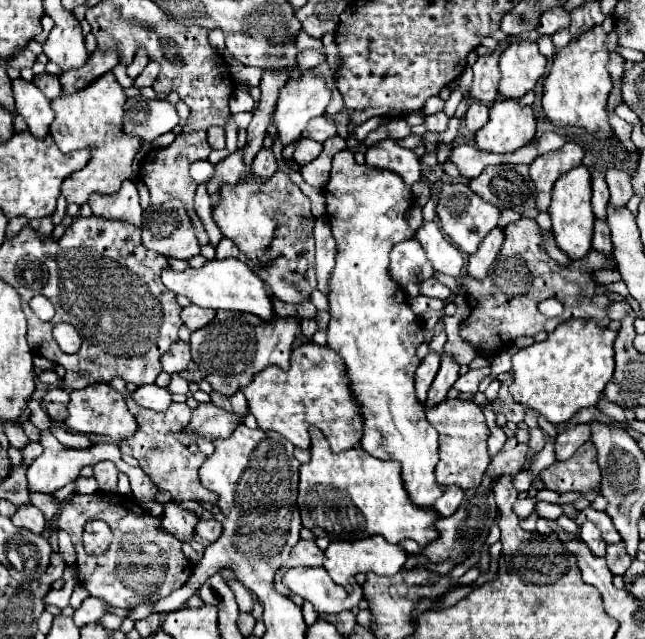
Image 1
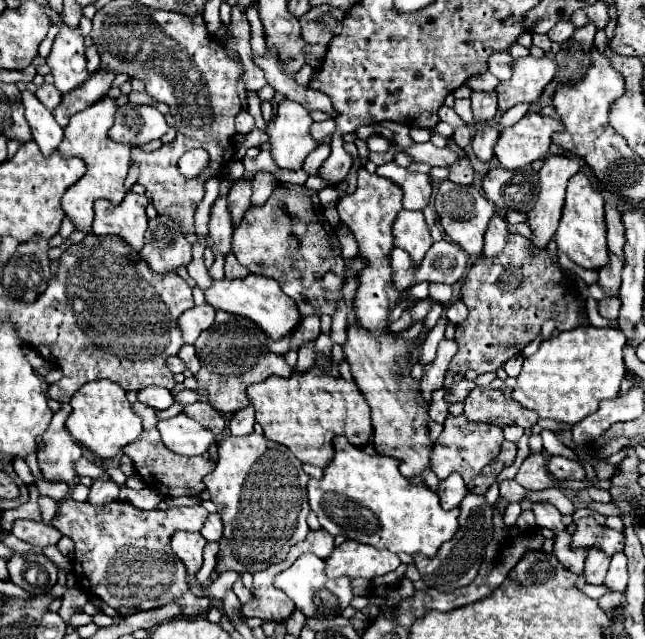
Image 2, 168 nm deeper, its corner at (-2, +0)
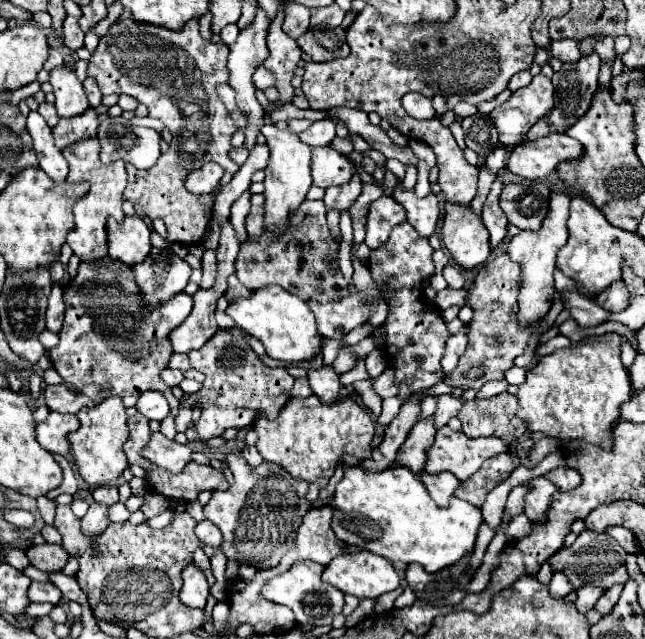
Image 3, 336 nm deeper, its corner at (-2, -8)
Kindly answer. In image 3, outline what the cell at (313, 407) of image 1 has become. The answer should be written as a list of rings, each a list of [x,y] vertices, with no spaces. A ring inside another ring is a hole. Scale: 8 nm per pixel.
[[[309,395],[305,399],[291,397],[277,419],[267,419],[265,415],[257,415],[253,429],[257,431],[257,449],[265,461],[277,463],[285,467],[295,479],[303,479],[307,483],[315,483],[319,489],[327,485],[333,477],[337,463],[345,453],[355,455],[357,459],[371,457],[371,441],[373,441],[373,419],[367,409],[363,409],[351,397],[343,397],[343,401],[323,405],[317,395]]]

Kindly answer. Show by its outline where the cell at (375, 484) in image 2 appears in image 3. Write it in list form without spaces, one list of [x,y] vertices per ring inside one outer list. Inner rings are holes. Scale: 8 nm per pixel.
[[[343,465],[343,479],[337,483],[335,495],[331,499],[333,507],[333,533],[337,539],[367,549],[375,555],[381,555],[389,561],[403,561],[403,563],[421,563],[425,571],[435,573],[451,563],[459,561],[465,551],[471,551],[475,545],[477,529],[483,521],[481,511],[461,499],[451,499],[451,507],[439,507],[427,493],[423,481],[407,467],[393,467],[381,473],[373,473],[363,469],[361,465]]]

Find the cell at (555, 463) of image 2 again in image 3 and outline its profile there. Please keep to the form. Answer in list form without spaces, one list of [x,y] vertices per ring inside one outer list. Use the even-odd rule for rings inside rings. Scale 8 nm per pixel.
[[[559,467],[559,469],[553,469],[549,473],[545,473],[545,477],[559,489],[559,491],[571,491],[575,489],[579,483],[581,483],[581,475],[571,469],[571,467]]]

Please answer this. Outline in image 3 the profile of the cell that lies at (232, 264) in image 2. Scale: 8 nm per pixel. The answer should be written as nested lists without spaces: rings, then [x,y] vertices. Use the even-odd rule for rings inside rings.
[[[231,275],[231,277],[229,277],[229,287],[227,287],[227,291],[225,291],[227,301],[235,301],[235,299],[239,299],[239,297],[247,297],[247,295],[251,295],[251,291],[245,289],[245,287],[239,283],[237,275]]]

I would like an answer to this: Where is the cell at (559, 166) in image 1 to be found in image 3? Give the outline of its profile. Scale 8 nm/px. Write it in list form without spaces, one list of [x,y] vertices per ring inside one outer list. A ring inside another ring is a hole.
[[[551,187],[551,199],[549,199],[549,213],[543,219],[541,227],[537,231],[521,231],[509,241],[507,255],[511,261],[517,261],[521,265],[521,293],[519,293],[519,323],[523,325],[539,321],[547,315],[551,307],[551,299],[555,295],[553,287],[553,271],[555,271],[555,257],[557,251],[567,243],[567,219],[569,219],[569,201],[571,197],[557,187]]]

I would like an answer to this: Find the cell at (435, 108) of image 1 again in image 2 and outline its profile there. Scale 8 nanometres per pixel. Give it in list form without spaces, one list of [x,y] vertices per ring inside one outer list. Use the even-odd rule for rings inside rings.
[[[441,107],[439,109],[439,117],[441,117],[441,121],[445,121],[445,123],[449,123],[453,129],[457,129],[457,127],[461,127],[461,125],[465,125],[463,121],[461,121],[461,117],[451,109],[451,107]]]

